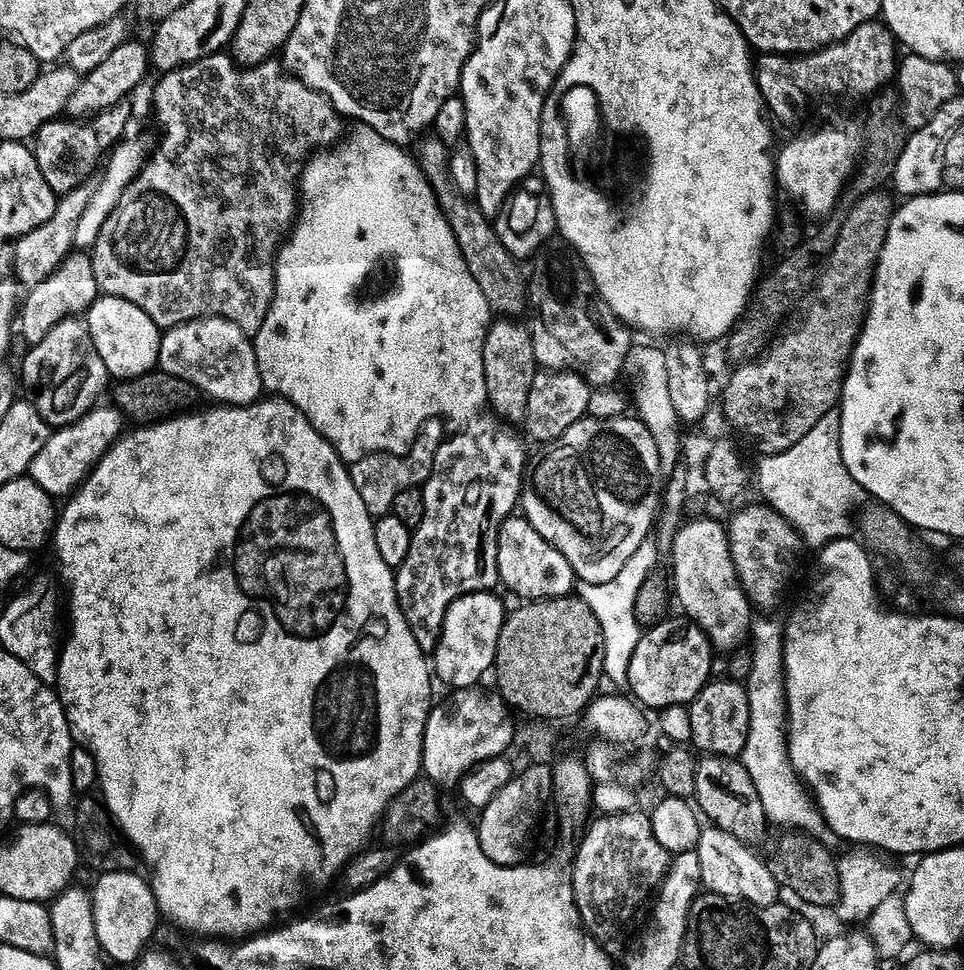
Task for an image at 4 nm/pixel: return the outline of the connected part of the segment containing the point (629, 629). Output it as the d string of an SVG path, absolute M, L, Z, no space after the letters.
M648 535L614 578L609 582L589 585L585 589L587 592L582 592L580 596L590 610L593 610L602 628L603 675L607 681L609 679L620 688L628 685L630 657L634 654L634 648L642 635L642 626L635 612L636 596L643 582L653 573L652 568L658 558L658 549L660 548L657 539L653 535Z

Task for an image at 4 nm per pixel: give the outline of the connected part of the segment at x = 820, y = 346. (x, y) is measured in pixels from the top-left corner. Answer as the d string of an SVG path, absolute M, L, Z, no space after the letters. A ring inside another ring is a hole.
M879 191L869 192L859 197L856 202L851 205L849 213L846 216L846 222L842 225L842 230L839 231L838 240L834 243L832 253L827 256L820 269L820 274L816 279L816 283L812 287L806 299L803 301L802 307L799 309L800 317L765 350L764 353L757 355L755 358L749 359L747 362L736 366L732 373L728 376L728 381L724 384L724 412L722 408L722 416L729 420L729 422L748 439L753 440L759 449L758 452L763 455L770 453L781 453L782 450L789 449L790 446L798 442L799 438L804 437L810 429L813 428L814 423L818 422L818 418L822 418L822 414L833 411L837 407L840 399L840 385L844 378L844 373L848 366L848 360L852 357L852 348L856 344L856 337L860 334L860 325L864 322L864 314L866 305L868 303L868 290L872 286L872 270L876 267L876 259L882 250L882 242L886 238L886 230L888 223L892 220L892 213L894 211L894 204L891 204L886 197L880 196Z

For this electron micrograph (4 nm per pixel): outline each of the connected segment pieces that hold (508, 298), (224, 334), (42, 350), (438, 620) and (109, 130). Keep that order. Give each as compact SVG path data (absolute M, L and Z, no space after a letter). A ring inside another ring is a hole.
M435 134L425 135L419 144L420 149L414 156L415 163L420 165L422 174L429 180L441 212L449 223L454 238L457 239L462 258L466 260L470 273L474 274L479 289L486 296L486 302L489 303L493 313L501 317L519 317L521 315L519 312L523 308L525 311L526 308L526 276L525 273L520 273L520 268L516 265L519 264L517 257L511 256L506 246L502 246L493 221L482 214L475 199L469 198L455 188L448 173L449 145L442 143Z
M203 316L197 320L163 329L158 368L166 374L174 374L182 378L187 384L191 384L193 389L200 391L201 388L206 395L213 396L213 401L222 404L252 404L262 396L256 351L252 349L249 333L243 332L241 328L234 326L234 322L221 316Z
M69 318L58 322L42 342L31 345L27 351L20 372L18 368L18 376L32 391L31 403L50 426L73 424L101 399L100 391L109 387L108 371L102 358L98 358L98 350L94 350L94 342L83 319Z
M470 420L459 430L453 431L453 436L451 433L438 446L434 454L432 473L422 485L422 522L418 522L418 526L412 529L410 550L406 550L406 558L394 572L400 609L410 626L410 634L414 634L414 642L418 642L425 654L431 654L436 648L450 602L467 592L495 589L500 579L496 561L498 530L505 518L513 515L517 507L522 481L526 476L526 464L524 468L521 433L511 432L507 423L492 420Z
M131 99L120 100L91 118L57 118L41 126L35 134L31 149L36 155L38 170L42 170L42 178L50 190L63 194L89 179L87 176L95 170L96 163L101 163L106 150L114 148L128 132L128 123L132 120L132 103Z

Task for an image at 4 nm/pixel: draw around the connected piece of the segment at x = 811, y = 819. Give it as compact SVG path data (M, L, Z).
M757 615L750 624L752 665L744 684L750 706L750 722L746 742L738 759L746 766L746 774L750 774L750 782L754 782L754 790L758 790L758 798L762 798L762 810L771 823L773 820L776 824L784 824L780 826L785 829L799 830L828 842L834 835L788 757L784 703L784 629L781 621L771 620L768 616L771 615Z

